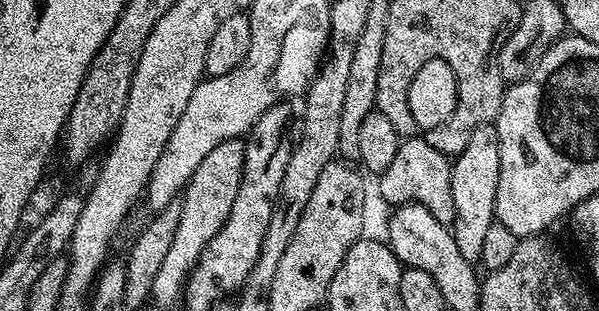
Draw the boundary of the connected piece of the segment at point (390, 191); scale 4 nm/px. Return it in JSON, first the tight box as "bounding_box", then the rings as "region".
{"bounding_box":[378,136,456,227],"region":[[[408,136],[403,139],[395,154],[394,160],[390,163],[390,168],[386,168],[386,172],[378,175],[380,182],[380,198],[384,202],[389,202],[389,207],[408,206],[413,202],[422,208],[426,208],[426,212],[430,212],[430,216],[434,216],[434,220],[438,220],[444,226],[451,227],[452,221],[456,213],[454,212],[454,191],[450,188],[450,176],[452,175],[452,162],[449,155],[438,152],[438,148],[434,148],[434,144],[430,144],[427,137],[424,136]]]}

